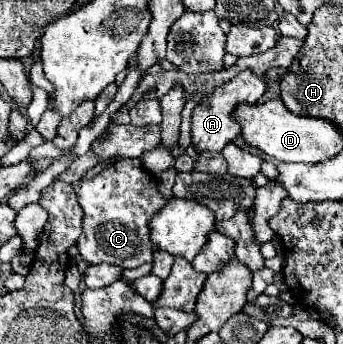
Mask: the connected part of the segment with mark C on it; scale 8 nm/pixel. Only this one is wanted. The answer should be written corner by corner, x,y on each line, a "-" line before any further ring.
119,159
91,181
73,185
77,201
83,209
83,233
77,239
77,249
87,263
109,263
121,269
135,269
153,261
147,221
163,209
167,199
161,195
157,181
143,169
139,159

